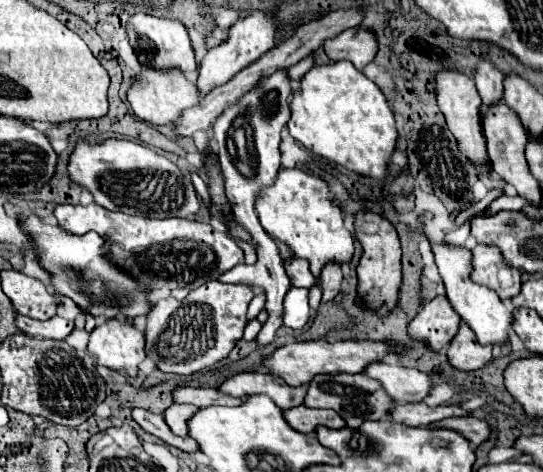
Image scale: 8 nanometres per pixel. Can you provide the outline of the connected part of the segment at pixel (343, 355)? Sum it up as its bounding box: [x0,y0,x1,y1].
[262,340,390,386]

